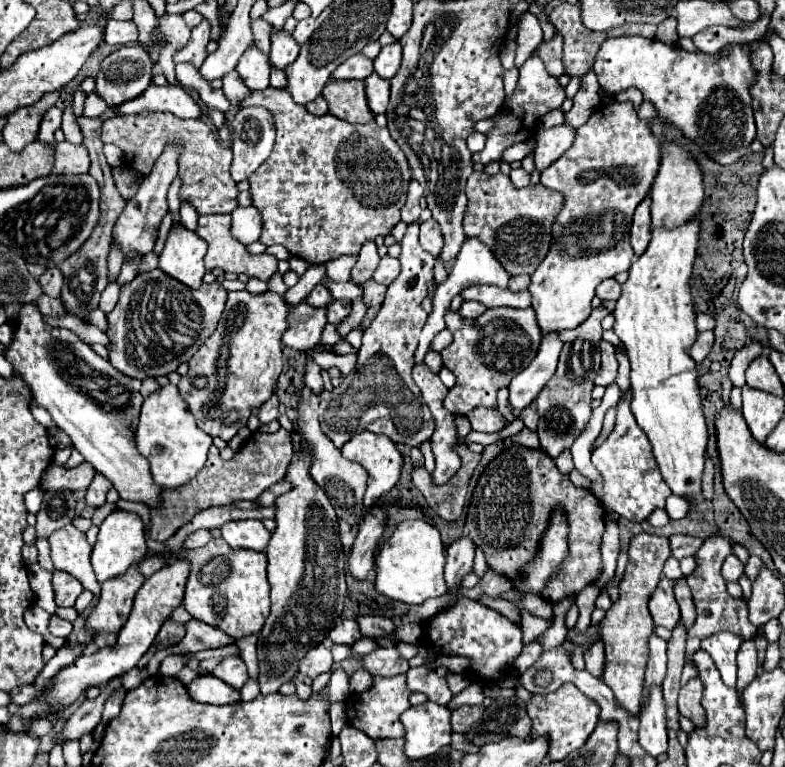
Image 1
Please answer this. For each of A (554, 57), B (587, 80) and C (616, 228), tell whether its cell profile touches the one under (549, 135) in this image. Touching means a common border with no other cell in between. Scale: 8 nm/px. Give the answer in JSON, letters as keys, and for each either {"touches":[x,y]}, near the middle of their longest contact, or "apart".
{"A":"apart","B":{"touches":[570,126]},"C":{"touches":[562,155]}}

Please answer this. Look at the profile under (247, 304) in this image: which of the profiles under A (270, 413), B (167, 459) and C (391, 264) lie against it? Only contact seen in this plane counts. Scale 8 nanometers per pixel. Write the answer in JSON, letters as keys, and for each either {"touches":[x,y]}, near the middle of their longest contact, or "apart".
{"A":{"touches":[264,401]},"B":{"touches":[192,413]},"C":"apart"}

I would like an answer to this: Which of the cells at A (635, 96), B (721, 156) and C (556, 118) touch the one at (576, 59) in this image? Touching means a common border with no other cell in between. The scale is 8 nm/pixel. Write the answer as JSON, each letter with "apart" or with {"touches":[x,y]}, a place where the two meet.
{"A":"apart","B":{"touches":[598,48]},"C":"apart"}

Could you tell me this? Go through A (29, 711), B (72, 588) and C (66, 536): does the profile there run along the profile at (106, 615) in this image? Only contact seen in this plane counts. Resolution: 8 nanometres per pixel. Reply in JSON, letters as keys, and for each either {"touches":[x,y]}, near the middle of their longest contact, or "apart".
{"A":{"touches":[131,608]},"B":"apart","C":{"touches":[100,589]}}

